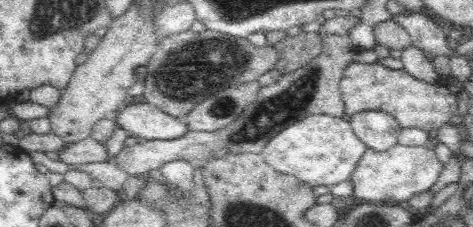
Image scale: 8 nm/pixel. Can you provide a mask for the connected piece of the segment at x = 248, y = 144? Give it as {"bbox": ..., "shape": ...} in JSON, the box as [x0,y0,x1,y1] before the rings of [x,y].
{"bbox":[115,33,357,176],"shape":[[[329,33],[322,37],[320,54],[307,65],[282,74],[267,87],[262,87],[256,98],[243,110],[243,113],[231,124],[215,131],[187,131],[178,139],[147,140],[143,145],[137,143],[133,147],[123,147],[115,155],[115,163],[131,176],[141,176],[153,169],[160,169],[170,161],[188,161],[195,170],[205,167],[207,161],[223,155],[239,155],[239,153],[259,153],[267,143],[275,137],[275,133],[287,127],[293,121],[299,121],[309,115],[332,115],[341,117],[345,102],[340,92],[340,79],[344,69],[352,61],[351,54],[357,51],[356,45],[346,35]]]}

